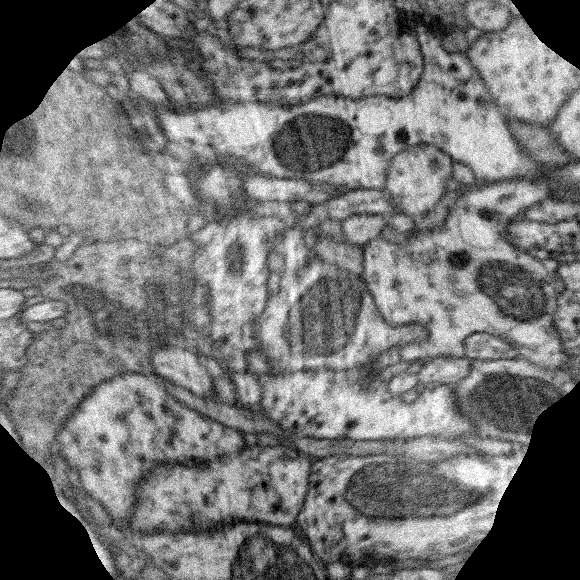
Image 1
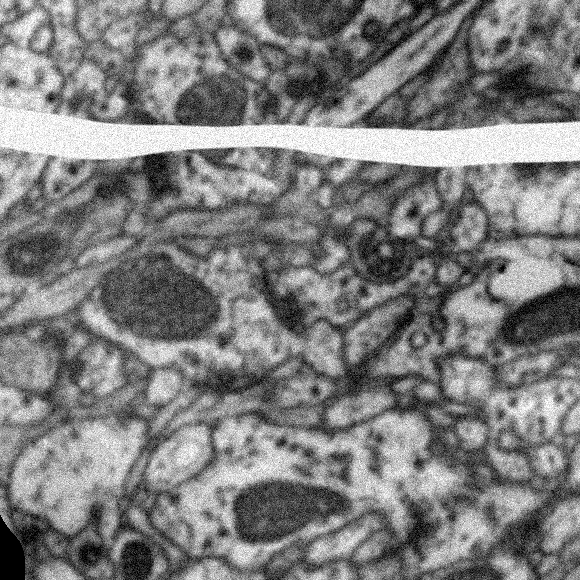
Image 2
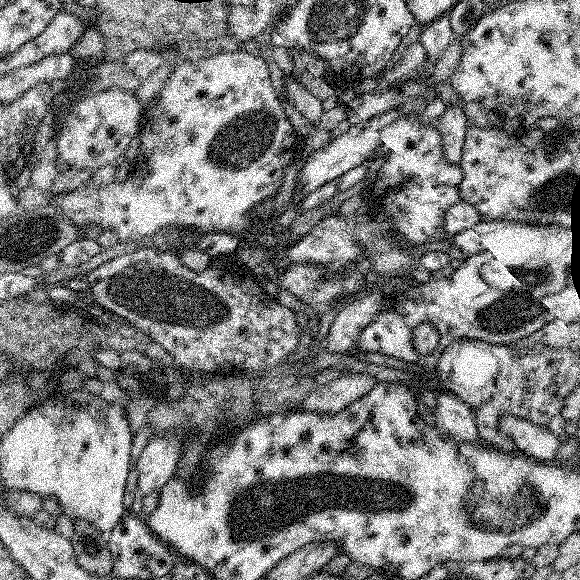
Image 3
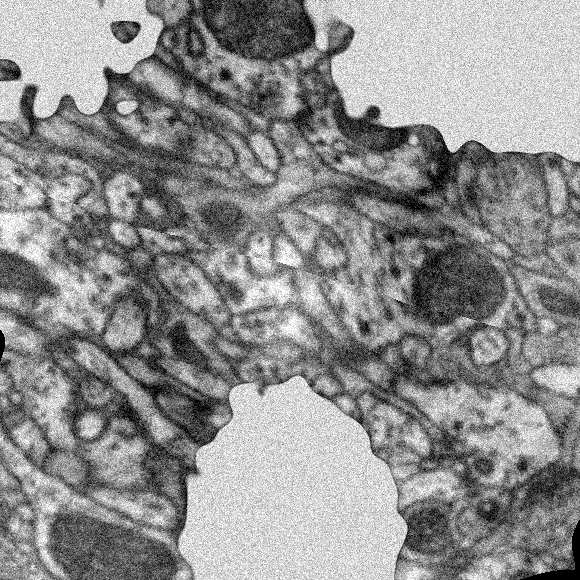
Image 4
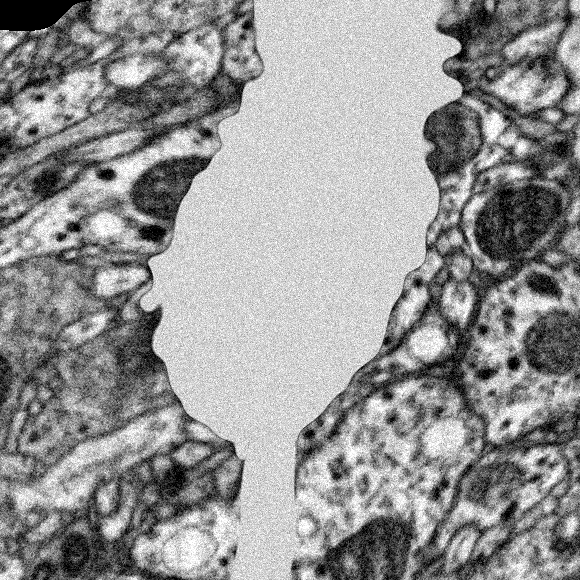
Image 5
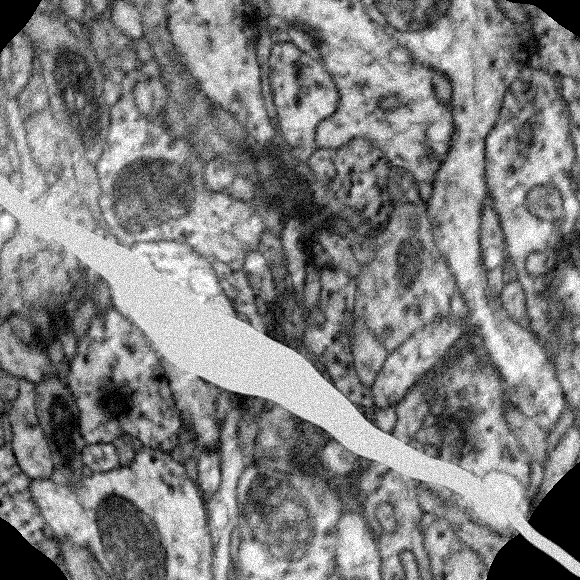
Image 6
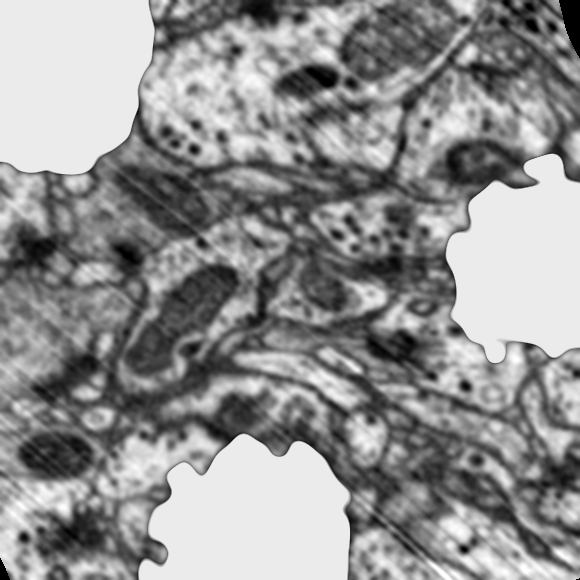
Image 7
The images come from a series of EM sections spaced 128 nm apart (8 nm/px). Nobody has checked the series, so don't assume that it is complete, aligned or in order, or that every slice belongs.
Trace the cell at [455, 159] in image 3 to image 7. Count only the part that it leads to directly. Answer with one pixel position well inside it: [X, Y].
[558, 440]

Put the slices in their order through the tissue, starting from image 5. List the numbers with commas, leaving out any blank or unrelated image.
5, 1, 7, 3, 2, 4, 6

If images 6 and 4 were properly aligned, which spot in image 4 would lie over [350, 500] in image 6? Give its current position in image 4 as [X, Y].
[124, 183]

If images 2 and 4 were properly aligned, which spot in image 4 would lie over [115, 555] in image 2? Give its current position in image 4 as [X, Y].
[454, 515]

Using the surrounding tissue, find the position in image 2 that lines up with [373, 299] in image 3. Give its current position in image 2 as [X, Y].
[379, 322]

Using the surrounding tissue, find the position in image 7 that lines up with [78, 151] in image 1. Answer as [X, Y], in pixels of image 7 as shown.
[33, 349]

